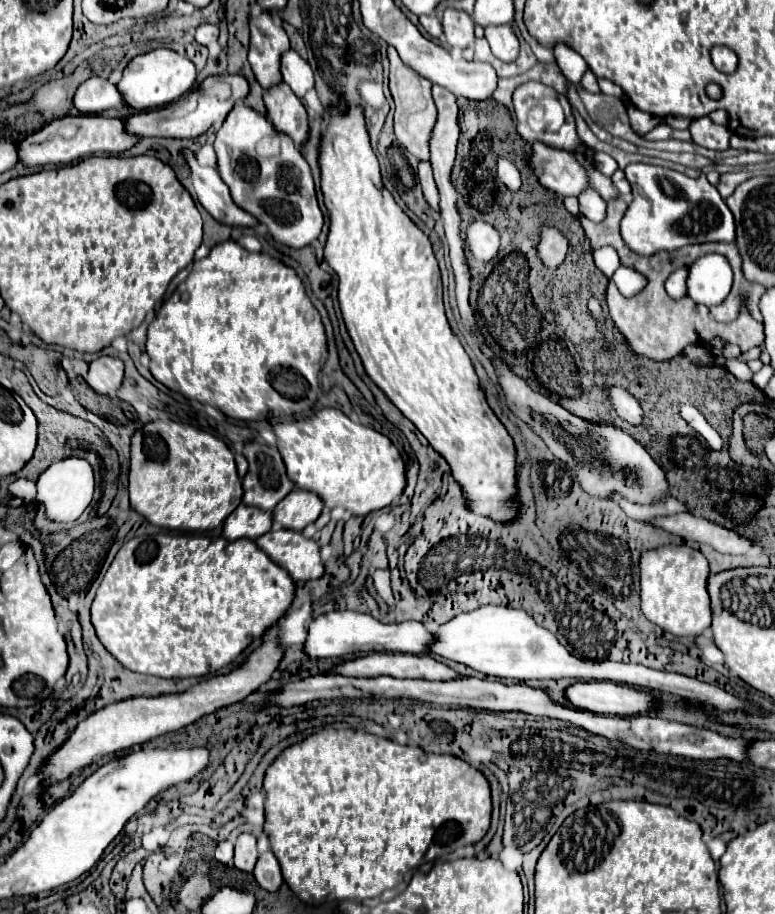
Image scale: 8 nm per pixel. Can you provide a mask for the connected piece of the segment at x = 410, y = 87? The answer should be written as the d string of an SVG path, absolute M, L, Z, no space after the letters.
M389 48L389 60L391 60L389 88L395 100L395 136L399 144L405 146L413 156L429 162L429 140L433 126L437 122L437 108L431 98L431 82L419 76L415 70L411 70L407 64L403 64L403 60L393 48Z

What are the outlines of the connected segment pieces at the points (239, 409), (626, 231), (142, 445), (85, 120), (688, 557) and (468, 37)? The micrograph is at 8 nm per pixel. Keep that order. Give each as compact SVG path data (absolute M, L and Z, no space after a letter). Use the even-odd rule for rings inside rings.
M225 240L217 246L211 248L211 252L193 262L193 268L189 272L189 276L175 288L175 292L163 302L163 306L157 312L157 318L149 324L147 328L147 354L151 358L149 362L149 370L153 374L153 378L161 384L165 384L169 390L177 390L181 394L185 394L187 398L199 400L203 404L211 404L217 410L221 410L225 416L229 418L237 418L237 420L261 420L265 414L269 414L271 410L281 410L281 414L293 416L293 414L307 414L317 396L319 396L319 362L323 356L327 356L327 344L325 344L325 330L319 318L319 312L315 310L315 306L311 304L311 300L305 294L303 282L297 276L297 272L289 266L285 266L281 260L271 258L267 254L251 254L247 252L243 246L239 246L235 240ZM281 384L281 394L275 390Z
M629 164L625 168L625 176L633 188L633 202L621 220L621 236L633 252L657 254L671 252L687 244L735 240L733 214L715 186L705 178L693 180L681 172L649 164Z
M155 420L145 424L133 436L131 444L131 470L129 470L129 496L131 506L145 516L153 526L169 530L213 530L219 526L239 504L243 496L241 480L235 468L235 458L229 446L189 424Z
M65 116L61 120L53 120L33 136L19 142L19 158L23 164L69 164L73 160L91 156L95 152L111 152L119 154L137 144L137 136L125 130L125 122L121 118L105 118L105 116Z
M665 544L655 550L645 550L639 556L639 586L641 586L641 610L645 618L665 632L671 632L675 636L699 636L703 630L711 626L711 606L707 600L707 576L709 576L709 564L705 556L689 548L685 544L675 546L675 544Z
M447 8L443 18L443 32L445 32L445 38L451 46L457 46L457 48L467 48L475 42L475 36L473 36L473 28L475 28L475 22L473 18L463 12L463 10L455 10L455 8Z

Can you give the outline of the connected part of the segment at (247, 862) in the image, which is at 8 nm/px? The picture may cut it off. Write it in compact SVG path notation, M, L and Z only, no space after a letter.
M239 834L235 842L235 868L253 872L257 862L257 840L253 834Z

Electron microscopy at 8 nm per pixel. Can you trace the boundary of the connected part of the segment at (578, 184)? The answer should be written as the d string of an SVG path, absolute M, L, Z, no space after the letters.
M537 142L531 154L531 168L539 182L559 196L579 196L589 190L589 174L571 152L555 150Z

